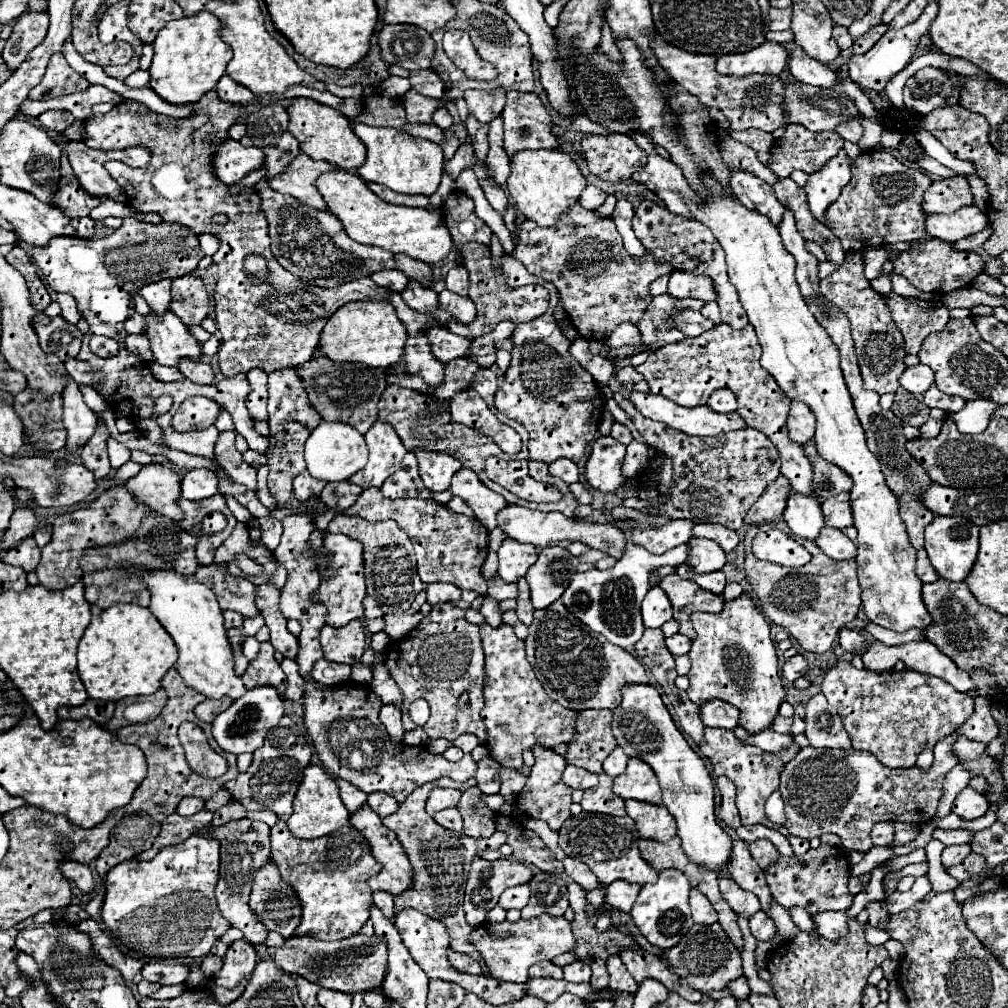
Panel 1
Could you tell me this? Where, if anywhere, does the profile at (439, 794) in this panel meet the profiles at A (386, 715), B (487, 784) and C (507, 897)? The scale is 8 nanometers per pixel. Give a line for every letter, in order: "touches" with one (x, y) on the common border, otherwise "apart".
A: apart
B: apart
C: apart

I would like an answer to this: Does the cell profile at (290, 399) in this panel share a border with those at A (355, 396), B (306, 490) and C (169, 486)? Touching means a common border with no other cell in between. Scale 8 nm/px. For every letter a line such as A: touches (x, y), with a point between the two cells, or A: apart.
A: touches (306, 393)
B: touches (292, 482)
C: apart

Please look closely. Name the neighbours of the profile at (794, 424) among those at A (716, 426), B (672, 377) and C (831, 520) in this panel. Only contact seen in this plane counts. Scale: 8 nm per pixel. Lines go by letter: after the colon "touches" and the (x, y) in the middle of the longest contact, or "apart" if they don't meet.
A: apart
B: touches (786, 427)
C: apart

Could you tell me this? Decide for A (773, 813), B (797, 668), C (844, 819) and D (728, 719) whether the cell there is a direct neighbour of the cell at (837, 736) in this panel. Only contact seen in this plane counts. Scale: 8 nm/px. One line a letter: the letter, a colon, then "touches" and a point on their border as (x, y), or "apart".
A: apart
B: apart
C: touches (830, 748)
D: apart

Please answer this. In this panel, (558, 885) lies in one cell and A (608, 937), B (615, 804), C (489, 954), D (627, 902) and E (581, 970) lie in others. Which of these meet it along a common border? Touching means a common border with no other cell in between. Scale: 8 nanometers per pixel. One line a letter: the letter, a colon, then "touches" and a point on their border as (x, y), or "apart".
A: touches (567, 894)
B: apart
C: touches (541, 914)
D: apart
E: apart

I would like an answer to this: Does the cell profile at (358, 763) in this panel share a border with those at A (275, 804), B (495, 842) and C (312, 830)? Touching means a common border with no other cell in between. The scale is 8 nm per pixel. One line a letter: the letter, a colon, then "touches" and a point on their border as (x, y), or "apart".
A: touches (307, 736)
B: touches (437, 779)
C: touches (327, 771)

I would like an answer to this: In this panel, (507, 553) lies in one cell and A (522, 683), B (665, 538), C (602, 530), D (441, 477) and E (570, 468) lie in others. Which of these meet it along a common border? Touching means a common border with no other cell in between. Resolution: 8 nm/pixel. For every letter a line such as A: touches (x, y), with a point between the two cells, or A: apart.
A: apart
B: apart
C: touches (523, 542)
D: apart
E: apart

